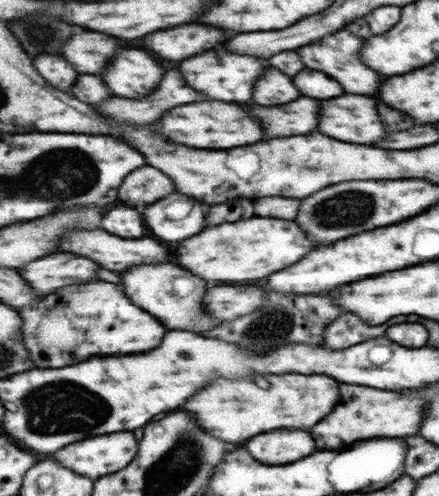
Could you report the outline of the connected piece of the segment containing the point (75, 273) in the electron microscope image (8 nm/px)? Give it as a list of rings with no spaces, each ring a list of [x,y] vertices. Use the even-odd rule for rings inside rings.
[[[52,254],[42,260],[30,264],[30,268],[22,268],[20,276],[28,280],[38,296],[46,296],[56,292],[62,286],[70,284],[86,284],[96,280],[98,264],[76,256],[76,254]]]

